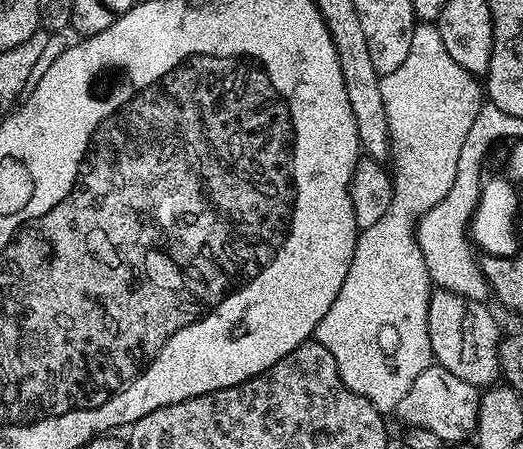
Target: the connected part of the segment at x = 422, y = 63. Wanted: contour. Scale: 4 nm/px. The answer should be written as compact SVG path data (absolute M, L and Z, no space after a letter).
M419 22L415 25L413 46L409 46L409 58L405 58L393 74L381 79L381 98L385 98L385 118L389 118L395 193L381 222L373 222L373 226L360 231L349 274L345 274L345 282L333 306L329 306L325 318L315 327L314 339L333 354L341 382L345 382L353 394L361 394L361 398L373 402L379 412L391 414L401 398L409 394L409 386L417 382L417 374L433 363L427 317L433 283L418 244L416 223L431 207L437 206L453 186L461 146L484 106L485 92L469 70L453 62L449 50L445 50L445 42L441 42L438 27L431 22Z

